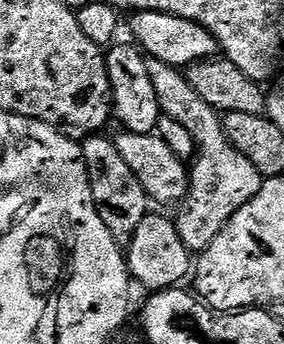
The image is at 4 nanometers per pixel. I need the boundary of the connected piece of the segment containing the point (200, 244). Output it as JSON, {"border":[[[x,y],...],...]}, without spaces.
{"border":[[[148,61],[150,71],[150,83],[154,83],[154,95],[158,95],[161,114],[170,119],[178,119],[186,131],[190,131],[192,141],[196,145],[194,160],[190,165],[190,180],[188,182],[188,193],[178,206],[178,212],[174,220],[178,227],[178,235],[186,243],[188,252],[199,255],[210,243],[214,243],[214,235],[230,223],[230,219],[258,191],[265,183],[265,177],[260,174],[258,167],[242,155],[230,143],[230,139],[224,130],[224,122],[221,114],[198,95],[190,87],[187,76],[181,70],[175,69],[172,65],[167,65],[161,61]]]}

